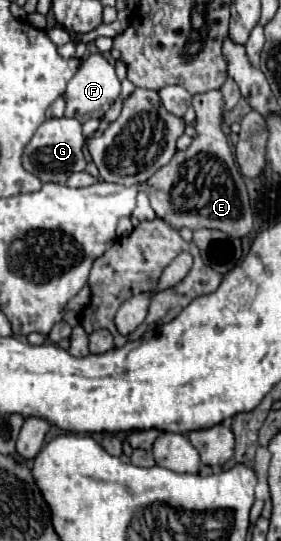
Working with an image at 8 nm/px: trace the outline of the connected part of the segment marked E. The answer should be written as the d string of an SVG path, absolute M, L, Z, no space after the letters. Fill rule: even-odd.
M219 88L207 90L203 94L195 94L191 104L197 112L197 138L185 152L177 152L169 164L159 168L147 180L145 192L155 214L177 230L183 226L191 230L211 228L223 230L235 238L243 238L253 228L253 212L249 206L247 188L227 144L227 136L221 130L225 116L223 94Z

